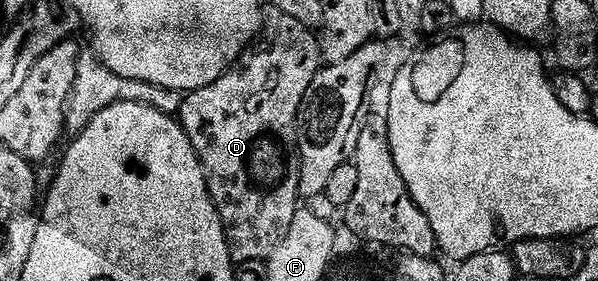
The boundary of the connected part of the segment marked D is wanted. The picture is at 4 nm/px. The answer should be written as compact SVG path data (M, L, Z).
M273 18L263 25L262 32L259 35L257 32L253 42L220 78L183 98L180 112L182 128L206 174L206 188L220 213L226 244L235 264L265 260L282 240L294 212L300 207L298 177L292 173L291 164L290 167L286 164L286 143L282 134L295 126L304 93L320 69L318 41L294 19Z

